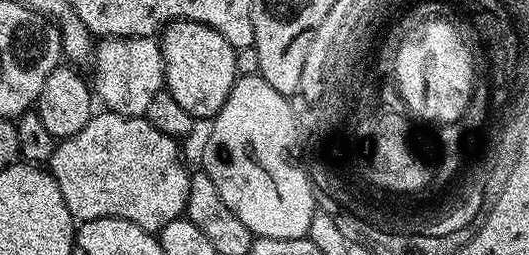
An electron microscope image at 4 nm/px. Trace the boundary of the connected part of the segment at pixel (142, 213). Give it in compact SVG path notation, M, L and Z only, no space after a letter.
M97 112L94 113L93 119L83 128L79 128L79 132L75 132L75 136L62 138L58 141L57 147L54 148L53 154L47 163L47 169L59 184L59 192L63 192L63 200L67 204L71 216L78 223L99 220L100 218L122 218L131 224L139 224L139 228L144 230L160 232L167 224L171 224L171 220L180 218L185 214L185 205L189 199L189 179L191 174L190 171L185 171L185 166L181 163L181 150L177 146L180 146L178 139L159 132L159 128L155 128L155 124L151 124L143 116L139 118L125 118L121 114Z

